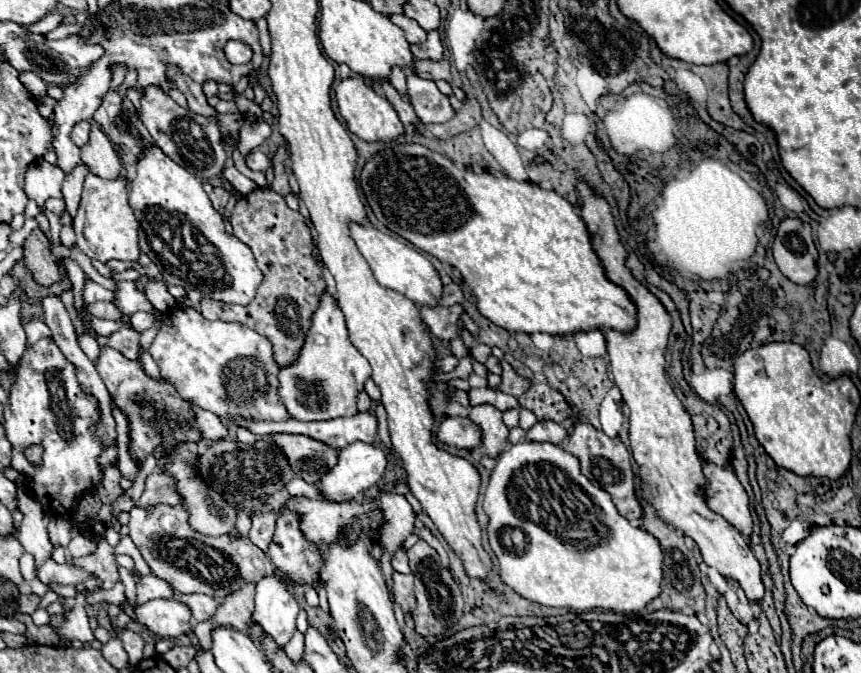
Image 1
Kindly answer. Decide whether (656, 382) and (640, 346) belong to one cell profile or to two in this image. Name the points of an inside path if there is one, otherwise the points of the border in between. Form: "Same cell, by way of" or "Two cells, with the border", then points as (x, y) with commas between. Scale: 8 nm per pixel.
Same cell, by way of (646, 364)

